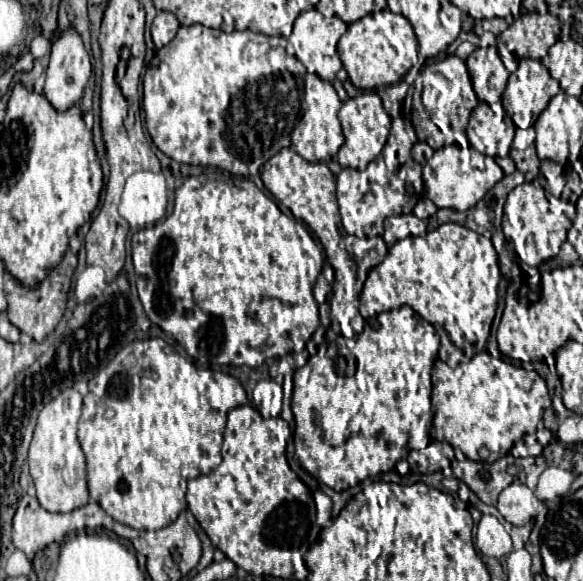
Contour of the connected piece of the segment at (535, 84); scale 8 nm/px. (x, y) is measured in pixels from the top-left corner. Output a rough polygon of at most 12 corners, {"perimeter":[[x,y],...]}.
{"perimeter":[[520,61],[502,105],[532,127],[562,89],[540,61]]}

